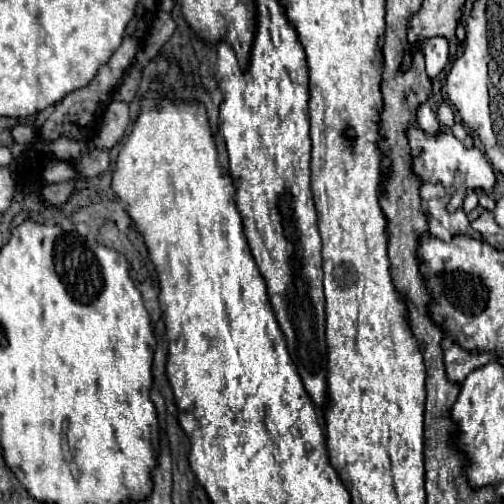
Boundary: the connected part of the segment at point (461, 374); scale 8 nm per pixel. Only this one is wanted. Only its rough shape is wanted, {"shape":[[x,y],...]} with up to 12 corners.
{"shape":[[456,342],[444,356],[452,382],[492,362],[492,354],[472,354]]}

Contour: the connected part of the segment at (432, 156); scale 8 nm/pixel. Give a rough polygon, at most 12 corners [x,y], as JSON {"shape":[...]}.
{"shape":[[408,128],[422,182],[490,190],[492,164],[448,132]]}

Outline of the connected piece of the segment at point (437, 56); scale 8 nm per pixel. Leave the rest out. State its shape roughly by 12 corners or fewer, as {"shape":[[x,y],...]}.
{"shape":[[428,38],[422,44],[426,72],[434,78],[448,62],[448,40]]}

